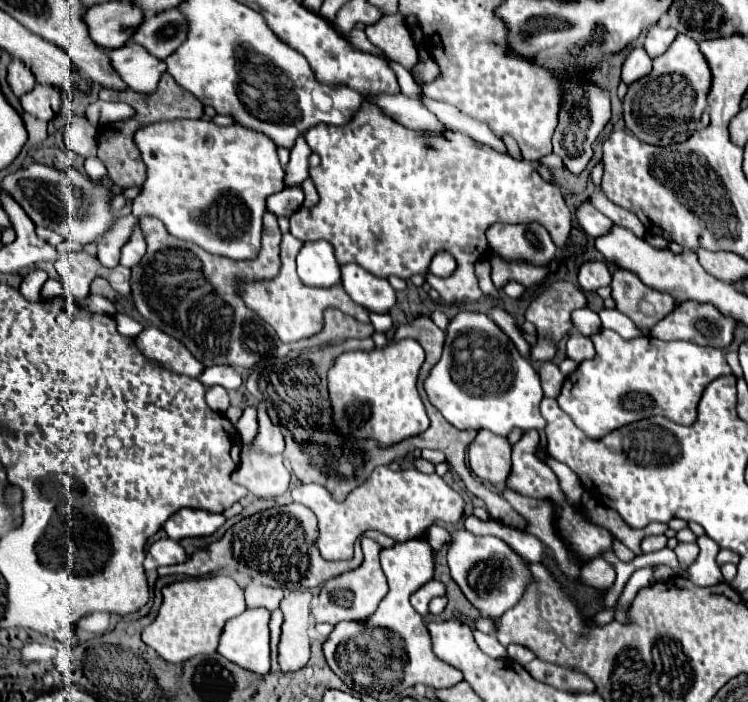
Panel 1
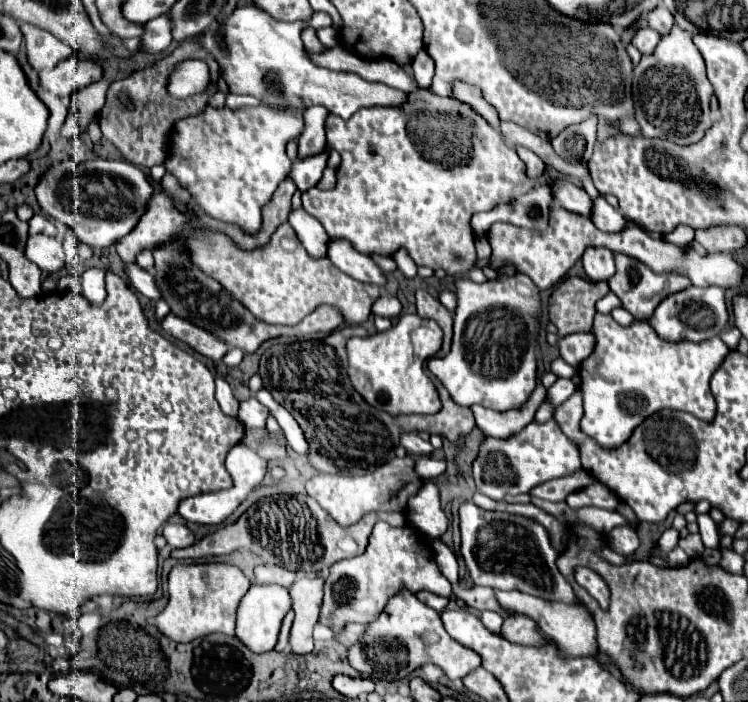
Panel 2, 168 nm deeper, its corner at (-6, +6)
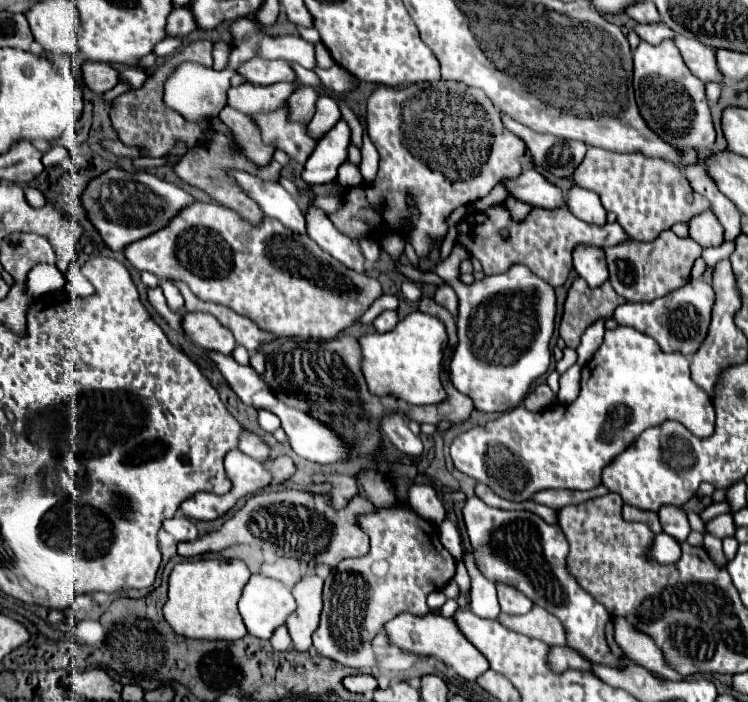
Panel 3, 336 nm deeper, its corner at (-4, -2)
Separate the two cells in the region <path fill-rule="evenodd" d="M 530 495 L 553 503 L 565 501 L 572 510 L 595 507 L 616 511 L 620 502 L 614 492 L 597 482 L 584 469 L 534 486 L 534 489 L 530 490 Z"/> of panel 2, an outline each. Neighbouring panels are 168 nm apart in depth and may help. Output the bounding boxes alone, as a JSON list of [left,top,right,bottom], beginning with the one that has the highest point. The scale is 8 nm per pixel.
[[530,469,596,503],[565,481,620,511]]

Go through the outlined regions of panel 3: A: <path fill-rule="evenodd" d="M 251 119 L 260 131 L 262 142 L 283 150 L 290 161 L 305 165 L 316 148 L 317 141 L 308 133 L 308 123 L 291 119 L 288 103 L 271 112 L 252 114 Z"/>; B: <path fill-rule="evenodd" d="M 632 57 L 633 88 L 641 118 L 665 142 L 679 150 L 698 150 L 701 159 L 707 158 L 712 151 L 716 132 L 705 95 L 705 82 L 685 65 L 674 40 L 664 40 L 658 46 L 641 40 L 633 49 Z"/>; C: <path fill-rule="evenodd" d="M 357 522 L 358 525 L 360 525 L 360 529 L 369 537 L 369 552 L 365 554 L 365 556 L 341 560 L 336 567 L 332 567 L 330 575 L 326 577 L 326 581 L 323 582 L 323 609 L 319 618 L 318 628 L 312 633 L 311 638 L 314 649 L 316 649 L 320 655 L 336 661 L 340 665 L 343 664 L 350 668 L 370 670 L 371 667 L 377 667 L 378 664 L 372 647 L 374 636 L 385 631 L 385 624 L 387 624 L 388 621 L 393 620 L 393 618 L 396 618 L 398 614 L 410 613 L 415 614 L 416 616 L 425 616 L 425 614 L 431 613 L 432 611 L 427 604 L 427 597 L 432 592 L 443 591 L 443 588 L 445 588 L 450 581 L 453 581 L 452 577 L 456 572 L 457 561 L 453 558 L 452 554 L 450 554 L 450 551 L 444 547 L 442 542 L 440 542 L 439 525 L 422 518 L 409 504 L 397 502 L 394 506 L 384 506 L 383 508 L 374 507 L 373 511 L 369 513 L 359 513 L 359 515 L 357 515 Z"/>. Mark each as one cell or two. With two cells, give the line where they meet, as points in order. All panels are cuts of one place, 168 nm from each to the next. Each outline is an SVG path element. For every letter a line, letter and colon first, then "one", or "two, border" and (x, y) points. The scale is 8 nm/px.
A: one
B: one
C: one

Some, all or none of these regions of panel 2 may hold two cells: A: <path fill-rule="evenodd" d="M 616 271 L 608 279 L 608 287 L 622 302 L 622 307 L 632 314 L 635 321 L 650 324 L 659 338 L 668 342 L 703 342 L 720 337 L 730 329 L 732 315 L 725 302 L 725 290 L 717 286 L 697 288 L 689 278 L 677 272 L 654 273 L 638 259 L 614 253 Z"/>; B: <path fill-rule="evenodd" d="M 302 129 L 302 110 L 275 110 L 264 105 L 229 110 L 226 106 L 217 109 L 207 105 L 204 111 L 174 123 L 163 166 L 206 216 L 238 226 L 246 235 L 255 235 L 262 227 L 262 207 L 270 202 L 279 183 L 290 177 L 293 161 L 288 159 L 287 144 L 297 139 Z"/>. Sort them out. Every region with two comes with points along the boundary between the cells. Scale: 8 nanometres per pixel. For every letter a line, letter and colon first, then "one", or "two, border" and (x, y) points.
A: two, border (691, 285), (668, 295), (653, 310), (653, 314), (647, 322)
B: one

